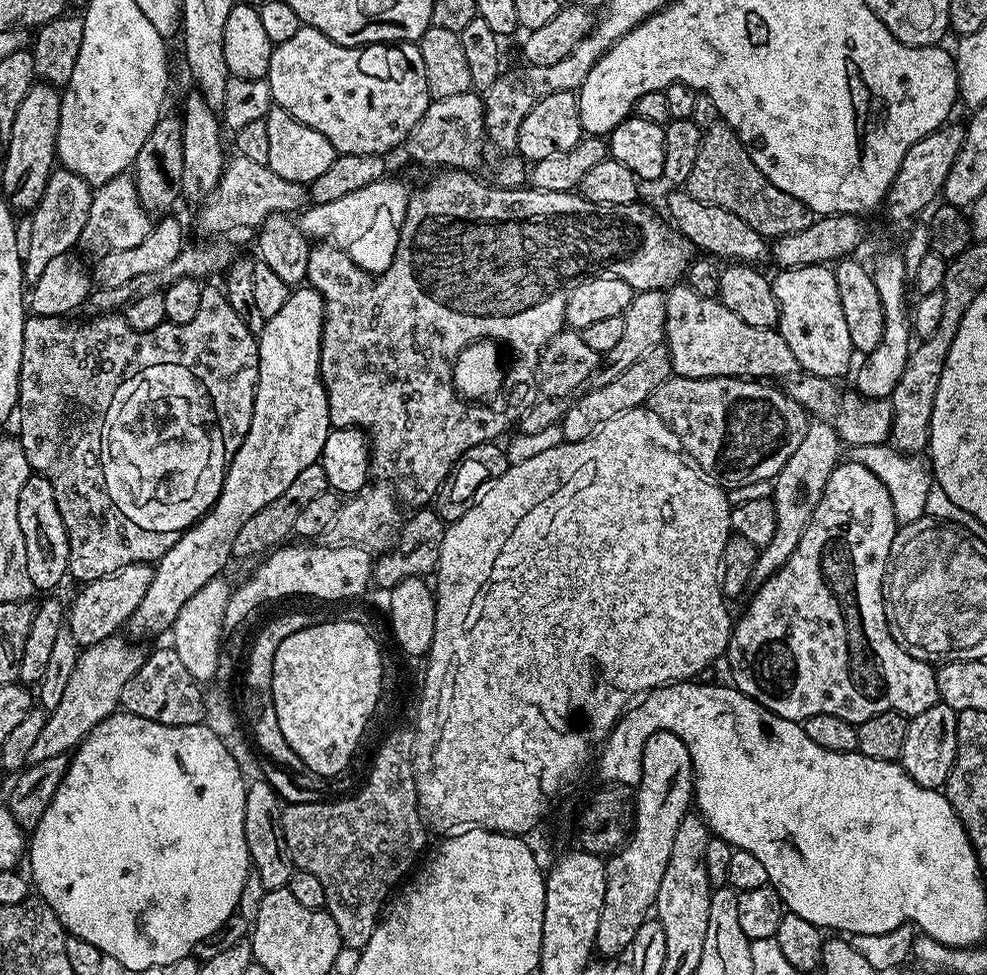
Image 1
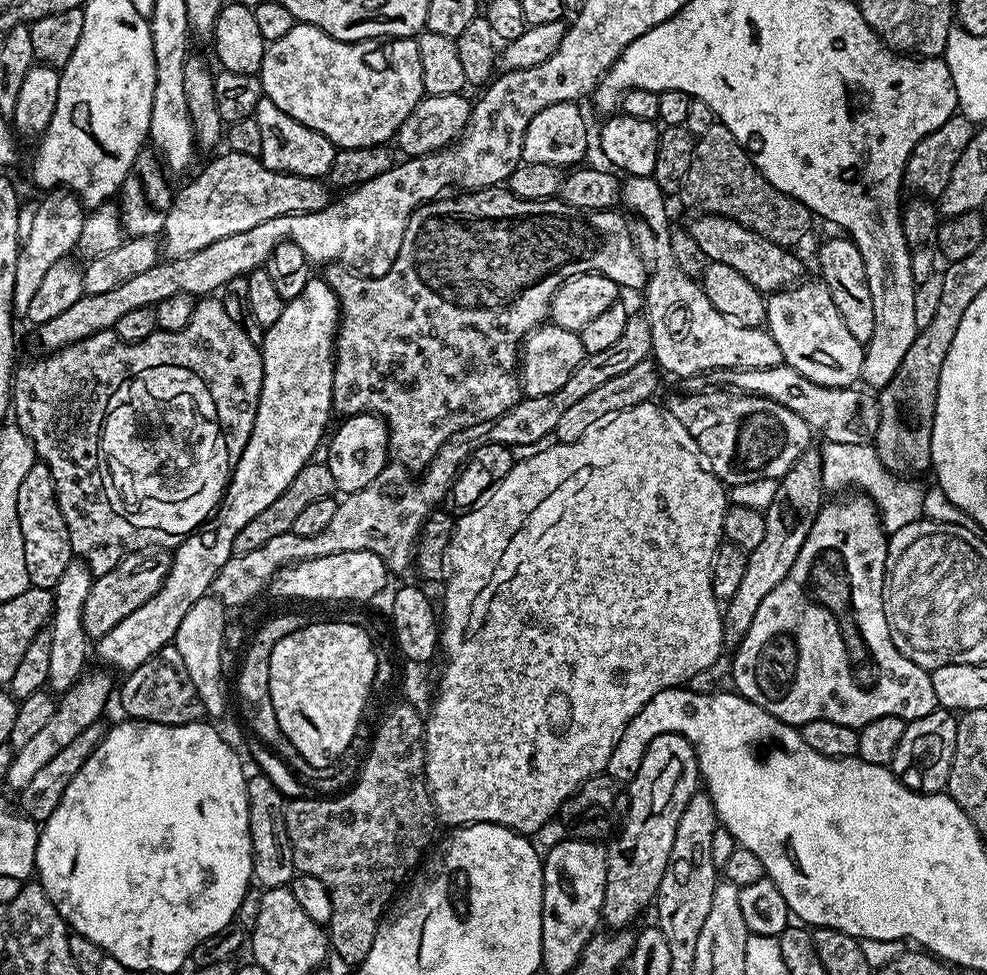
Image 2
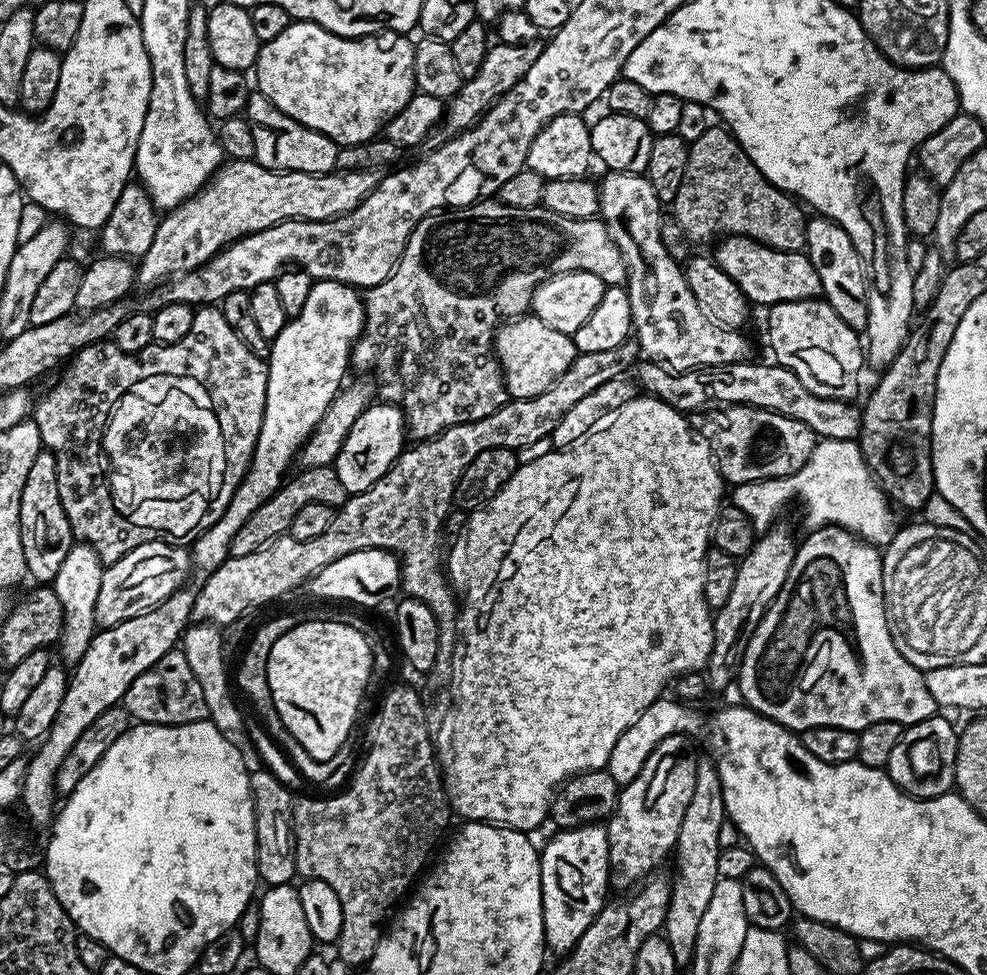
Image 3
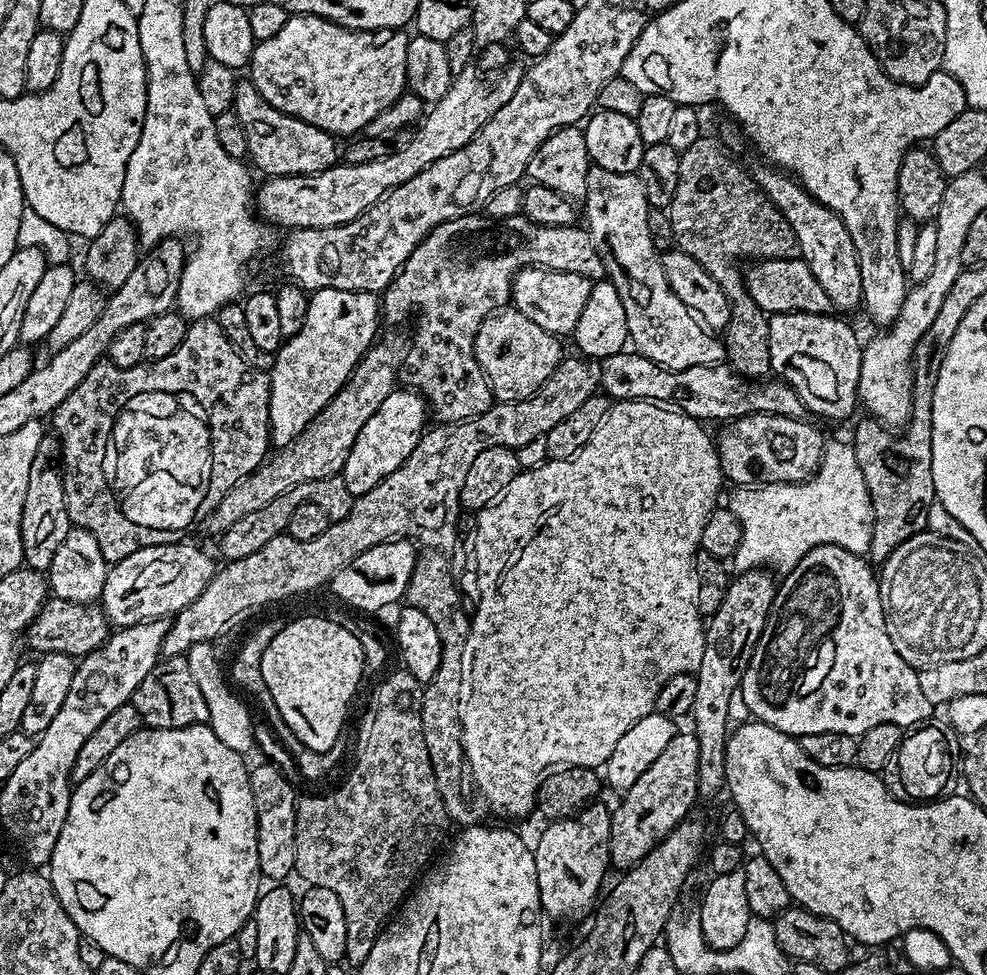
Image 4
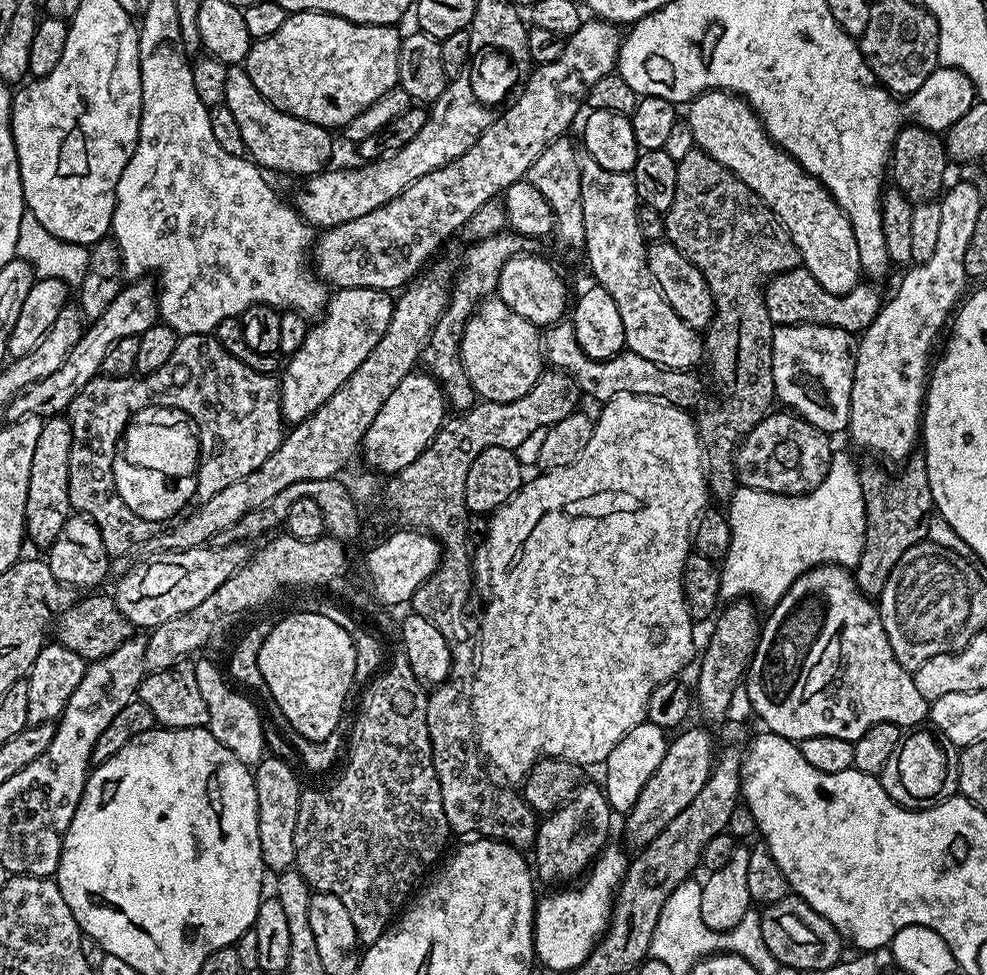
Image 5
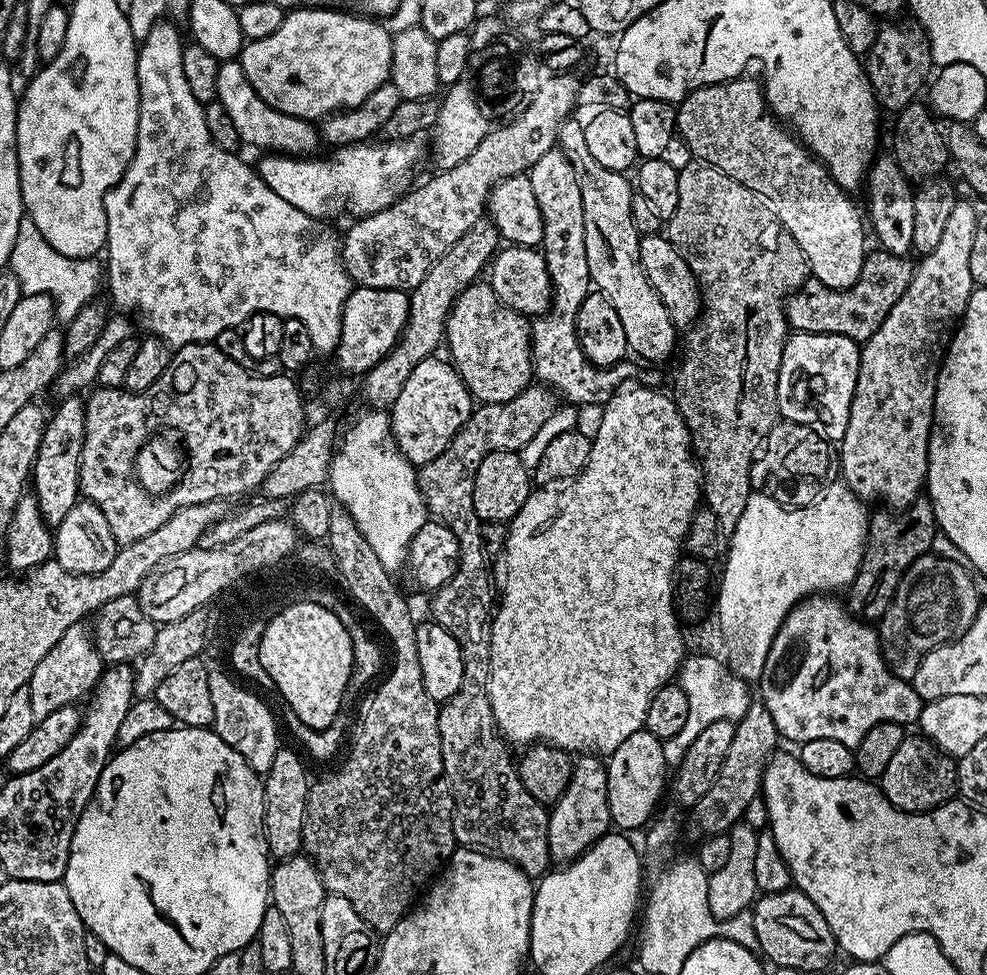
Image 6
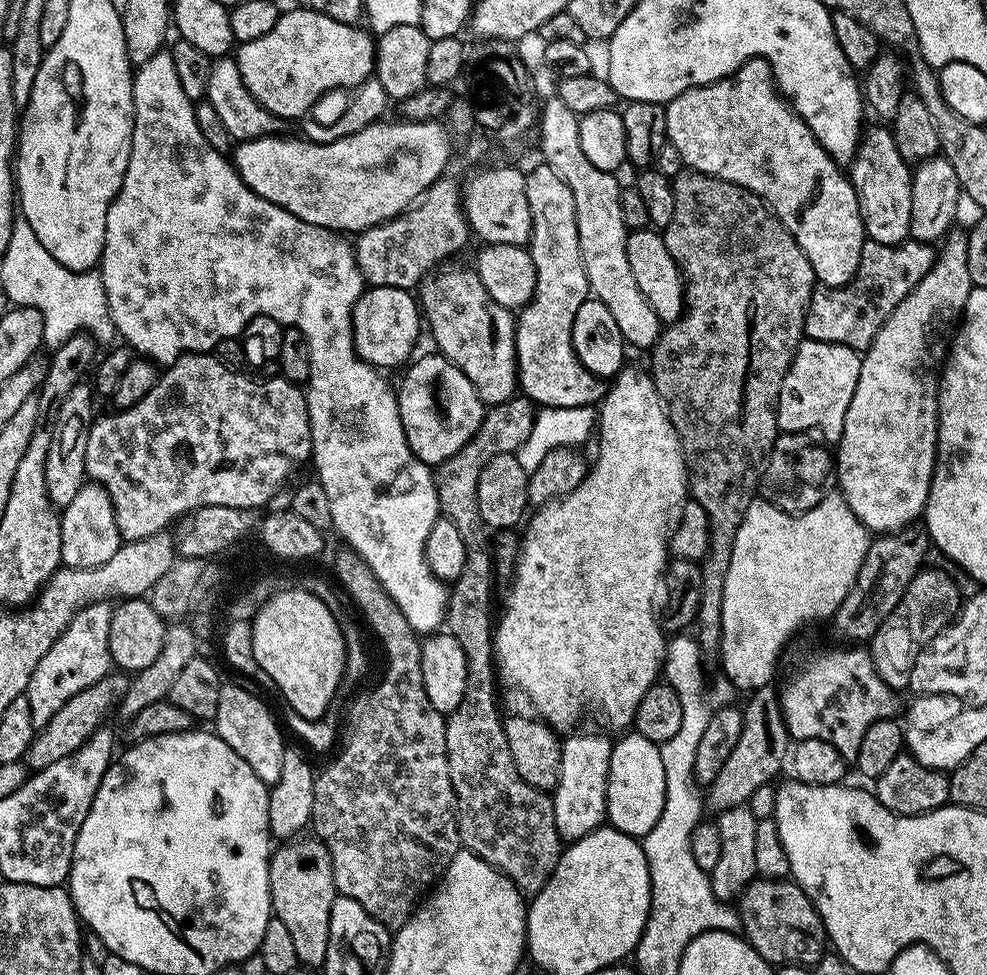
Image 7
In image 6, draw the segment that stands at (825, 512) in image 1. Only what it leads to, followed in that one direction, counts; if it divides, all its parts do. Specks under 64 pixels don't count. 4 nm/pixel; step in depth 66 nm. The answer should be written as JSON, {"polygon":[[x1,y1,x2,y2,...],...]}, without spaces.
{"polygon":[[817,594,795,604,774,634,762,666,758,681,759,703,764,705,774,720,777,733,783,739,785,736,793,740,796,746,814,738,834,738,834,742,842,742,842,746,855,750,870,726,878,726,882,722,911,726,920,719,920,696,909,681,895,676,888,667,877,629,875,632,871,623,853,616,836,598,832,594]]}

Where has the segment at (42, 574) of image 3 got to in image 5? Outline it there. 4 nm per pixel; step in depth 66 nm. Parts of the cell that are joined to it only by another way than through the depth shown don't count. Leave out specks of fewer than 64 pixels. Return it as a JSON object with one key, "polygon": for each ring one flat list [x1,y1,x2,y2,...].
{"polygon":[[67,415,50,416,44,420,42,434,38,434,38,446,34,446,34,458,30,465,30,486,26,490,26,514,24,531,41,550,51,548,62,534,62,526,73,511,70,502,70,446,72,427]]}

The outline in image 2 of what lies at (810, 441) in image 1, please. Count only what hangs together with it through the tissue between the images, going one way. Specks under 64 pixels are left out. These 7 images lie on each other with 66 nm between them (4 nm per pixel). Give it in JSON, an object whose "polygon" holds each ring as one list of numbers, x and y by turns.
{"polygon":[[819,451,803,452,792,469,780,477,774,498,764,512,766,535,762,543,748,553,746,574,738,586,738,594,734,594,734,598,727,601,723,609,725,645,735,646,742,642,742,638,746,638,746,630,750,630,750,622,754,622,758,606,762,606,762,598,766,598,766,594,770,594,770,590,774,590,774,586,778,586,778,582,790,574,790,566,794,566,794,558,798,558,798,550,802,550,802,542,806,542,810,526,814,526,814,518,820,513,820,492,824,491,822,456]]}

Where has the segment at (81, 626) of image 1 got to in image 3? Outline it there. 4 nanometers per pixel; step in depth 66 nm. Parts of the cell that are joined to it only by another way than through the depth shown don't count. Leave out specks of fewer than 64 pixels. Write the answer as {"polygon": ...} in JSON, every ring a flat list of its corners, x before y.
{"polygon":[[153,538,130,550,130,554,118,558,118,562,105,567,96,607,96,622,101,629,113,628,115,624,121,624,138,614,150,611,151,608,157,608,163,600,187,585,184,583,188,580,188,571,194,568,194,560,187,547,179,548,176,544,179,543]]}

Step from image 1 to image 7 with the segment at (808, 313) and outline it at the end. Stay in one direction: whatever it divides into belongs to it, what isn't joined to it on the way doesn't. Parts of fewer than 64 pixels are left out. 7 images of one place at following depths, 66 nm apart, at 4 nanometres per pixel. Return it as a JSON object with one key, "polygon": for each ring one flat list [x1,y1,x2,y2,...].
{"polygon":[[801,340,782,382,780,403,776,406,777,429,781,433,818,434,824,442,839,441,846,410,850,410,850,398,854,398,854,386,858,386,861,359,861,353,850,346]]}

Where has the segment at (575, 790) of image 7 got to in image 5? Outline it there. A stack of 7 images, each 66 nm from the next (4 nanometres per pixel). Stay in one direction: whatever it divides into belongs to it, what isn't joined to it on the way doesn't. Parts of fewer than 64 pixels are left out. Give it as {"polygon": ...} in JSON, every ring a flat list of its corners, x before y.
{"polygon":[[587,784,577,788,575,796,567,804,539,821,534,845,534,872,539,879,541,876,542,879,549,880,552,886,560,886,583,877,591,868,593,860,609,843,608,831,612,828,614,813,604,796,603,787,596,785,595,788,594,785]]}

